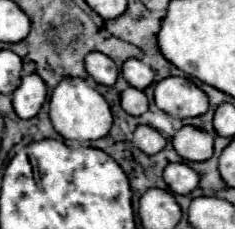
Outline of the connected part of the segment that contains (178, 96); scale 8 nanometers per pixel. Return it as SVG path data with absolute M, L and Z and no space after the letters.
M169 76L155 86L155 104L177 118L191 118L205 114L209 108L207 94L191 80L181 76Z

